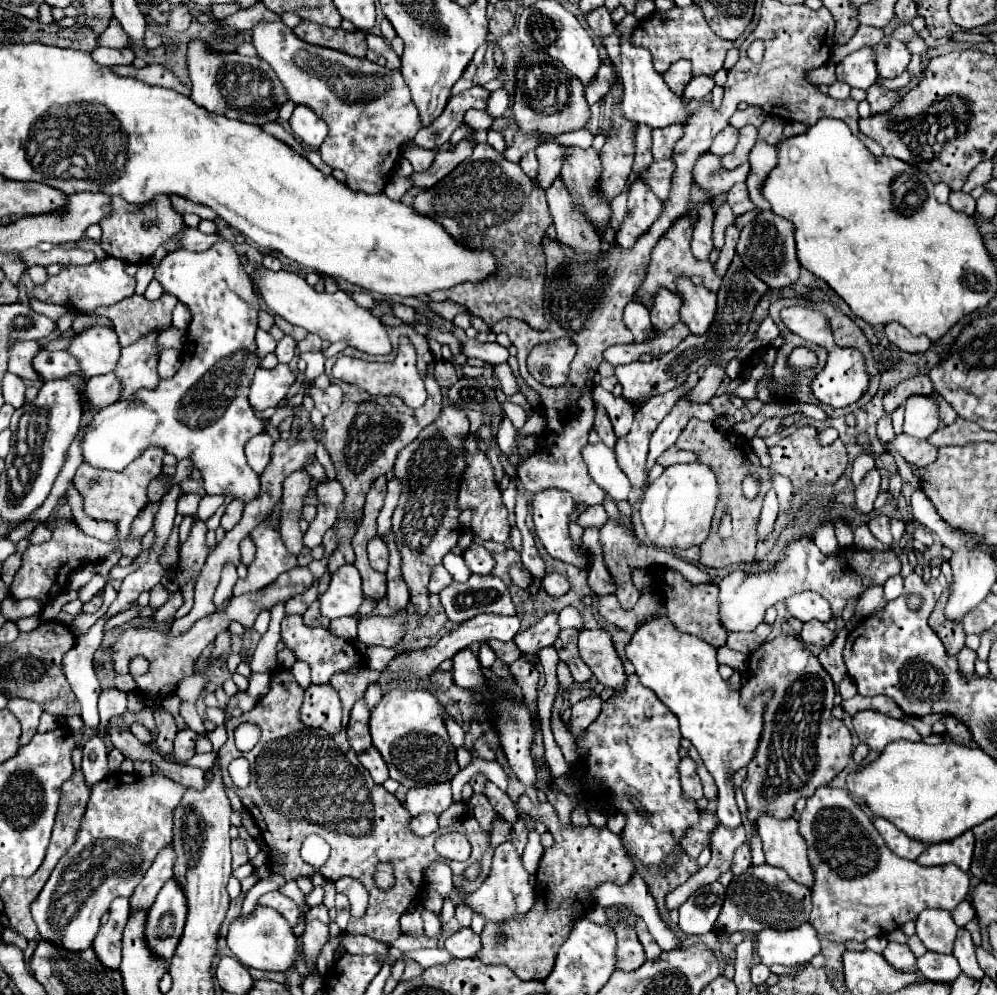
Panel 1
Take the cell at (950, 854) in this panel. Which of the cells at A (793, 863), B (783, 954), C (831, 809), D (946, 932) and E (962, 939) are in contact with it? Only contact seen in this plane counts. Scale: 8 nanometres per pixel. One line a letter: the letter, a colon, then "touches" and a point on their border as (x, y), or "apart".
A: apart
B: apart
C: touches (941, 865)
D: apart
E: apart

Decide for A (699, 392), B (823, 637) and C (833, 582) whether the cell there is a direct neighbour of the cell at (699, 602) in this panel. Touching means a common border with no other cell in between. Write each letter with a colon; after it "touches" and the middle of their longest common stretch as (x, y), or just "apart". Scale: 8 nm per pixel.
A: apart
B: apart
C: touches (718, 609)

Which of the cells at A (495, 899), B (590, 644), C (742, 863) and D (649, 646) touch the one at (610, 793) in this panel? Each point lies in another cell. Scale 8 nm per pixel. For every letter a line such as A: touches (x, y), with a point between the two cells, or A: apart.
A: apart
B: touches (623, 685)
C: apart
D: touches (661, 702)

